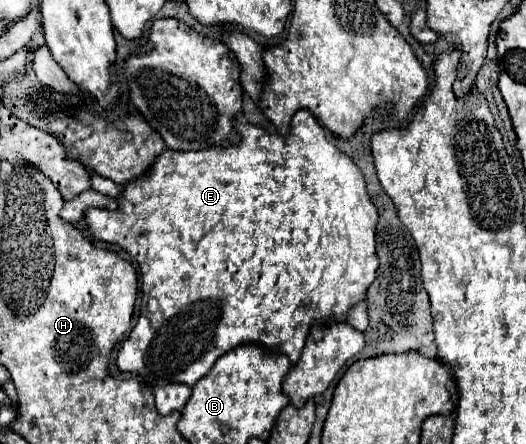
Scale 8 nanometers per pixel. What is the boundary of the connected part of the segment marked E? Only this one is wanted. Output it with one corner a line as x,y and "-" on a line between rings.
298,110
290,122
290,134
282,136
280,132
266,132
254,124
238,124
236,132
240,134
240,142
234,146
210,146
204,150
164,150
158,154
154,164
146,174
124,184
122,194
116,200
118,208
88,208
84,212
84,220
88,224
88,232
94,240
104,240
118,244
124,248
140,266
142,272
142,294
150,298
148,306
154,308
150,314
140,314
136,326
124,340
118,354
118,368
122,372
136,372
148,386
166,386
174,382
182,382
194,386
202,376
210,372
214,362
228,350
240,344
262,344
270,350
284,352
292,364
298,362
300,352
304,348
304,340
308,336
310,324
328,322
328,320
344,320
348,310
366,296
368,286
376,278
378,258
374,250
374,228
376,228
376,208
366,194
366,182
356,164
342,150
338,150
328,136
328,132
318,124
318,120
308,110

